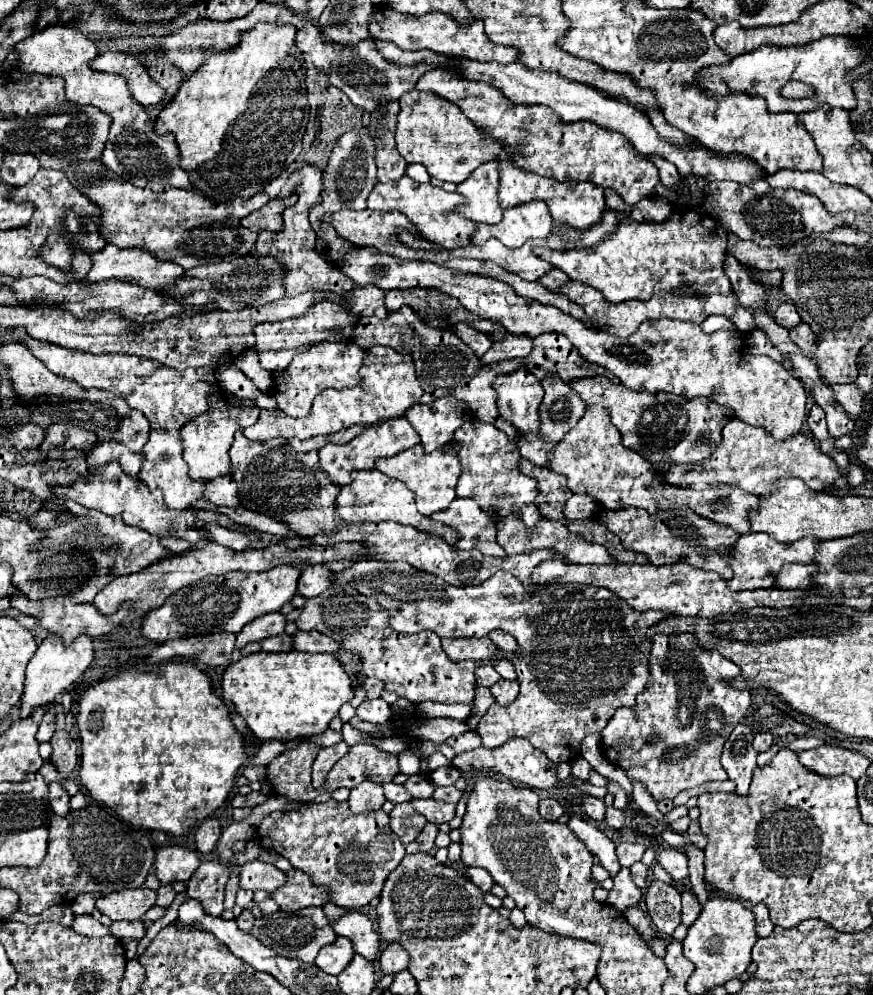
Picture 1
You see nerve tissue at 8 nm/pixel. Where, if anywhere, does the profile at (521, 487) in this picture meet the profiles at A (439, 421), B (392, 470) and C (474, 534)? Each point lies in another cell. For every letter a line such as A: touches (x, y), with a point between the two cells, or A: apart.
A: touches (459, 427)
B: touches (460, 467)
C: touches (479, 506)

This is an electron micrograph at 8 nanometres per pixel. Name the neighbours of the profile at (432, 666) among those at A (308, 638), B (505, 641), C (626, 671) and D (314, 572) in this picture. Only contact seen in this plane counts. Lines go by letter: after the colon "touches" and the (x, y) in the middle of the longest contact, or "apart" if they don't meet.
A: touches (324, 634)
B: apart
C: touches (389, 623)
D: touches (319, 594)

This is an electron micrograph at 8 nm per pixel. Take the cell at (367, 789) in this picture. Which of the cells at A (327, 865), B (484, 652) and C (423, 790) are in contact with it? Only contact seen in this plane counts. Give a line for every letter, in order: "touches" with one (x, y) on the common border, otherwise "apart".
A: touches (361, 812)
B: apart
C: apart

